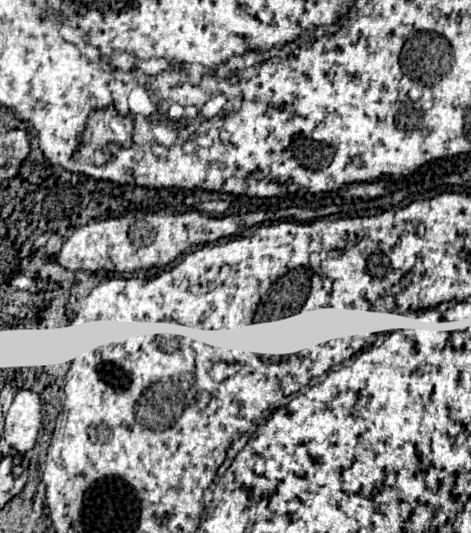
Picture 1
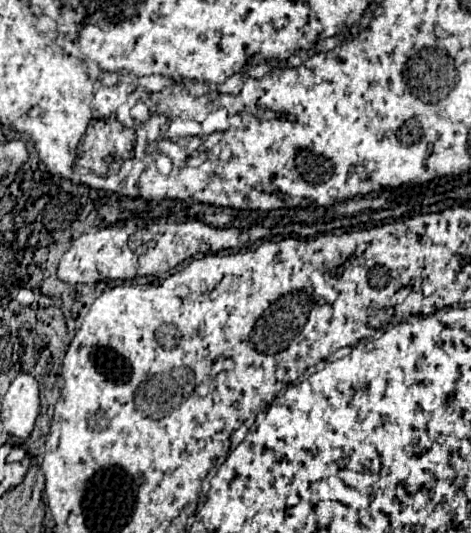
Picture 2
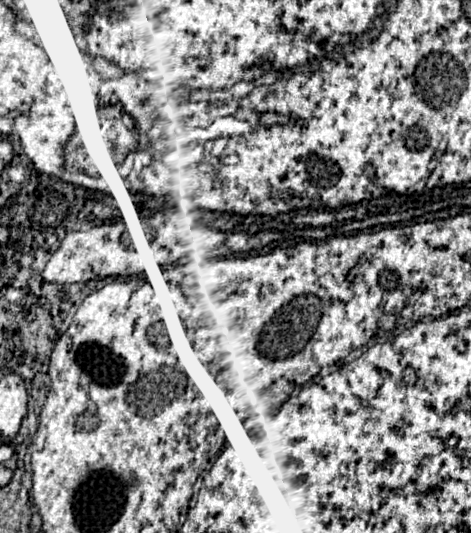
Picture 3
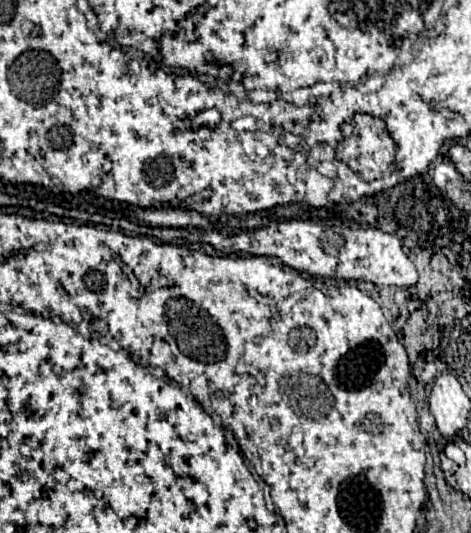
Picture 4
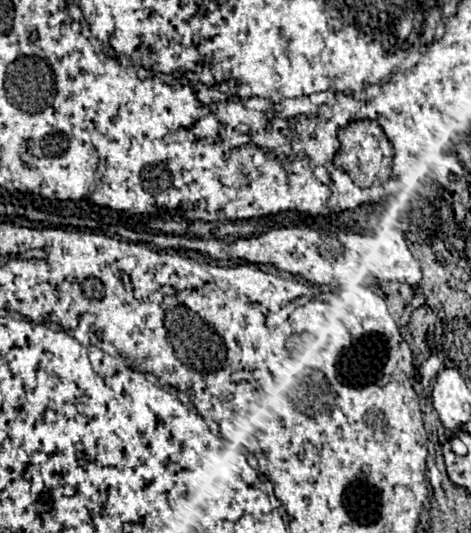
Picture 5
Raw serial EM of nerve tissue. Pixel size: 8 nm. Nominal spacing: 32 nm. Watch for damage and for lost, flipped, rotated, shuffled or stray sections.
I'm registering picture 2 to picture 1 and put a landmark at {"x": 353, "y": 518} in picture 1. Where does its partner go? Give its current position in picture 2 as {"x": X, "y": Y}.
{"x": 351, "y": 507}

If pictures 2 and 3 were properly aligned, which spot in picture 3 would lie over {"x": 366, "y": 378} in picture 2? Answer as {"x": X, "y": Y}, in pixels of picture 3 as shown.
{"x": 380, "y": 378}

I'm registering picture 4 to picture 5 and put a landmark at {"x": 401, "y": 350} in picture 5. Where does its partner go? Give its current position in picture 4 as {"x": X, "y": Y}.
{"x": 398, "y": 355}

